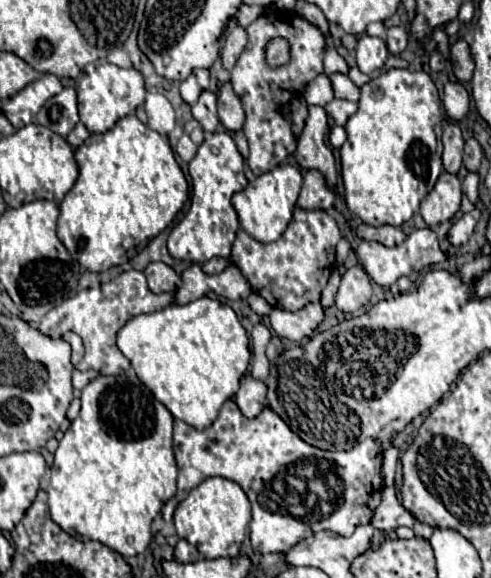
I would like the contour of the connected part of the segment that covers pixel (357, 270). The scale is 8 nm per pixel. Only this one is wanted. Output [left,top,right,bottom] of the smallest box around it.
[335,265,373,313]

